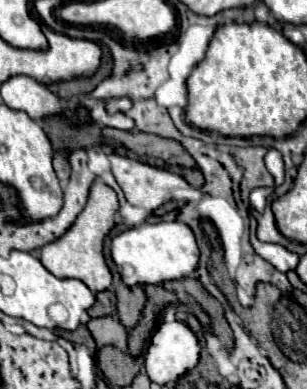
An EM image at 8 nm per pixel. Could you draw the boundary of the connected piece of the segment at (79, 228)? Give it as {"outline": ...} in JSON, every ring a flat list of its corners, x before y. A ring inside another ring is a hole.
{"outline":[[95,182,89,192,87,206,77,216,73,228,69,228,69,232,65,236,61,236,61,240,55,240,53,244,47,244,45,248,41,248,41,256,39,256,41,264,57,278,77,278,77,280,85,282,95,294,109,290,113,276,105,264,101,248,103,248,105,236,115,226,117,210,119,210,117,194,107,184]]}

